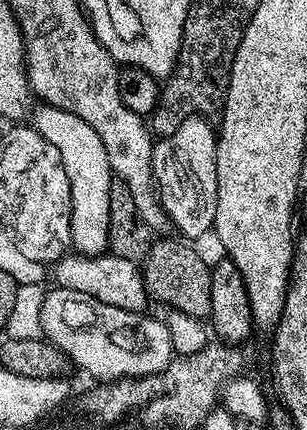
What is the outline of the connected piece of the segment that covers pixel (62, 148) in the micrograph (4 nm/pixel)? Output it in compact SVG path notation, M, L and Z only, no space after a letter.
M43 104L37 107L34 128L46 136L54 148L58 148L58 156L62 156L62 168L66 168L66 176L70 180L72 213L78 219L78 236L73 237L72 250L85 256L105 253L110 232L110 184L114 177L106 148L102 140L98 140L98 132L94 132L86 120L74 116L74 112Z

